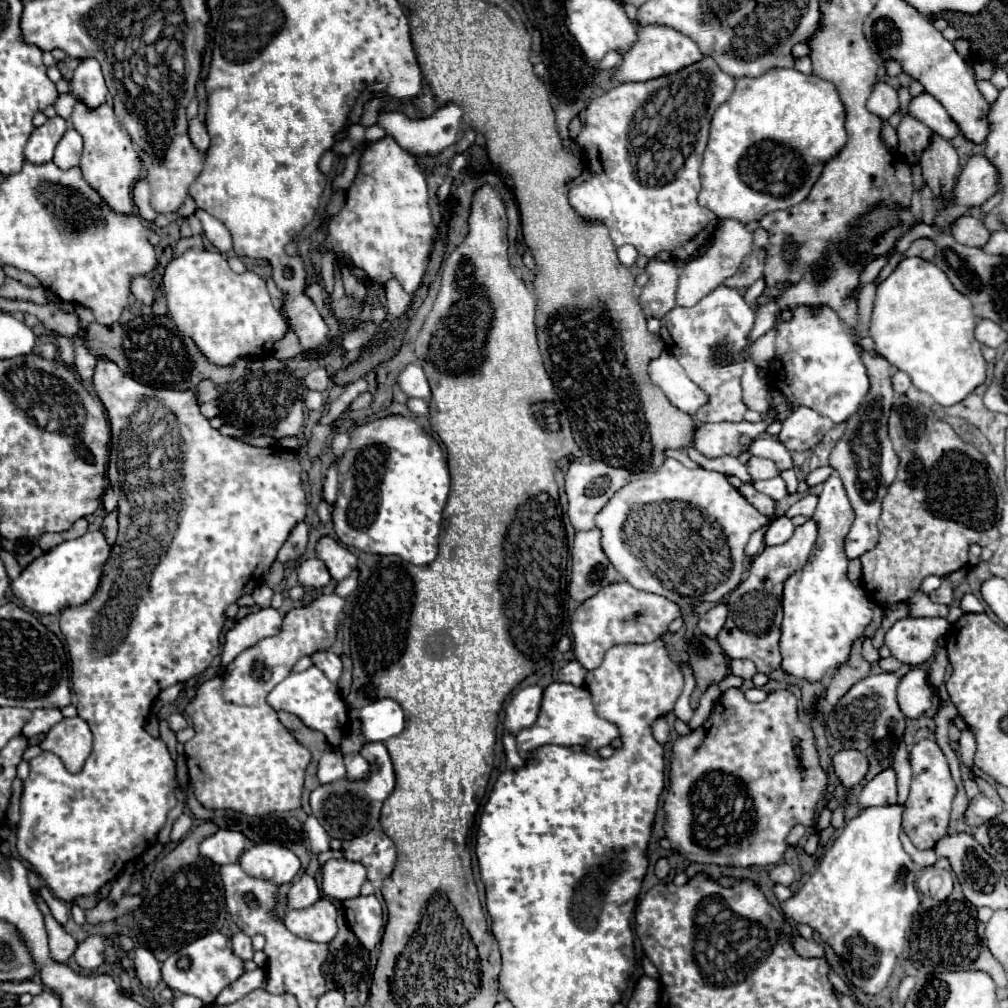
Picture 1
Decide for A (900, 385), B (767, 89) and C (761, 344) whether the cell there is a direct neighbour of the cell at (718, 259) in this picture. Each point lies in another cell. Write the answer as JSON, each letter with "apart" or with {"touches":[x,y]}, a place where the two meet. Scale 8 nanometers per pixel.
{"A":"apart","B":{"touches":[734,219]},"C":"apart"}

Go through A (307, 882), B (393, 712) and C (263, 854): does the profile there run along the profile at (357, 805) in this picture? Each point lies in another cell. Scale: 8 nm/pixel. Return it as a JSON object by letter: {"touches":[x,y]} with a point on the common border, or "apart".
{"A":"apart","B":{"touches":[375,741]},"C":"apart"}

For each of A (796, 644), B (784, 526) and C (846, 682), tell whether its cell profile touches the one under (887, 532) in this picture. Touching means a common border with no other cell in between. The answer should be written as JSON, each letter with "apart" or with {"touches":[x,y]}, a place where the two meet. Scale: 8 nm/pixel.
{"A":{"touches":[865,592]},"B":"apart","C":"apart"}

